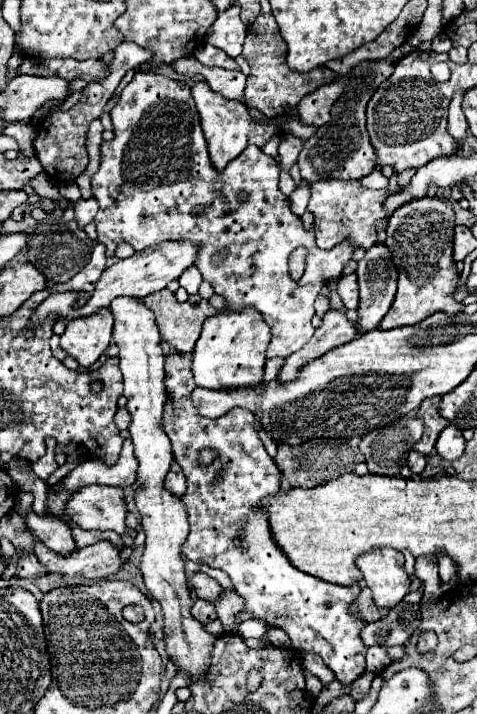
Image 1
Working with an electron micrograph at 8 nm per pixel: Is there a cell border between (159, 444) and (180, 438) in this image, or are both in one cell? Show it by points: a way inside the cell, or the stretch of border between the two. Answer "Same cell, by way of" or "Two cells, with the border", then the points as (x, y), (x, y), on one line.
Two cells, with the border (165, 361), (164, 383), (167, 399), (164, 405), (162, 427), (171, 441), (174, 461)

